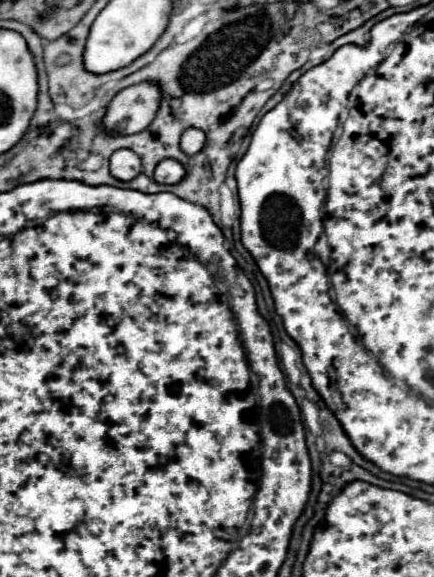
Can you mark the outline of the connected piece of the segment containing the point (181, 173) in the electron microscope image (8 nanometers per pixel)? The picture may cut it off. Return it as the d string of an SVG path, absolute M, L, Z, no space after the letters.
M161 160L153 178L159 184L179 184L185 178L185 166L177 160Z

